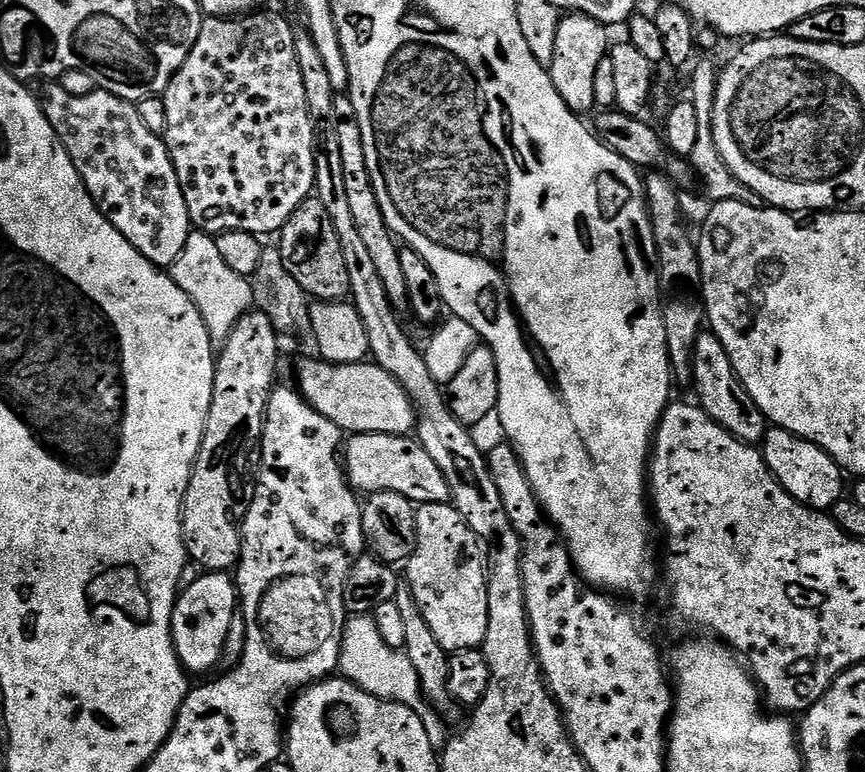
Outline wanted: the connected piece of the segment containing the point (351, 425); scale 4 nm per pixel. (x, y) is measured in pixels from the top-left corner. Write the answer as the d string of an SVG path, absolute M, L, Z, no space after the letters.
M313 358L304 360L296 368L298 391L308 404L318 414L330 418L344 434L359 434L362 432L377 432L392 436L407 436L416 426L416 409L412 407L410 398L386 370L382 370L375 362L361 362L359 364L330 364L327 360Z

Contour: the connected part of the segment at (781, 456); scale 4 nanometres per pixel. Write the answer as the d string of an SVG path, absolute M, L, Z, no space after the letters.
M769 427L762 441L762 455L776 481L807 508L830 510L845 495L846 476L840 465L832 459L832 455L823 452L817 444L790 434L784 428Z

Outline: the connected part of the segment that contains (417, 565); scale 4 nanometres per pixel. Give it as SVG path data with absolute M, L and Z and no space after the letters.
M421 504L416 510L416 548L406 561L407 587L412 590L426 626L449 654L480 648L486 638L486 560L462 514L447 504Z

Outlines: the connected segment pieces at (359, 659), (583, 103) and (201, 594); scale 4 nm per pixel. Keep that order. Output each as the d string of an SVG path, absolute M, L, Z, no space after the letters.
M371 615L352 616L344 625L344 637L340 647L340 667L343 679L366 690L379 700L386 700L406 706L422 717L433 733L439 734L444 728L441 713L426 699L418 670L410 662L403 650L386 646L382 642L382 634L378 634L378 626Z
M568 14L563 17L558 26L558 35L554 38L554 58L547 65L552 76L554 90L562 94L562 102L572 112L577 114L591 113L596 108L594 96L594 78L598 74L598 66L609 55L609 29L594 18L579 14Z
M228 572L200 574L186 588L177 595L176 608L172 611L172 641L181 664L189 673L208 672L219 662L224 643L232 632L232 615L238 612L238 593Z

